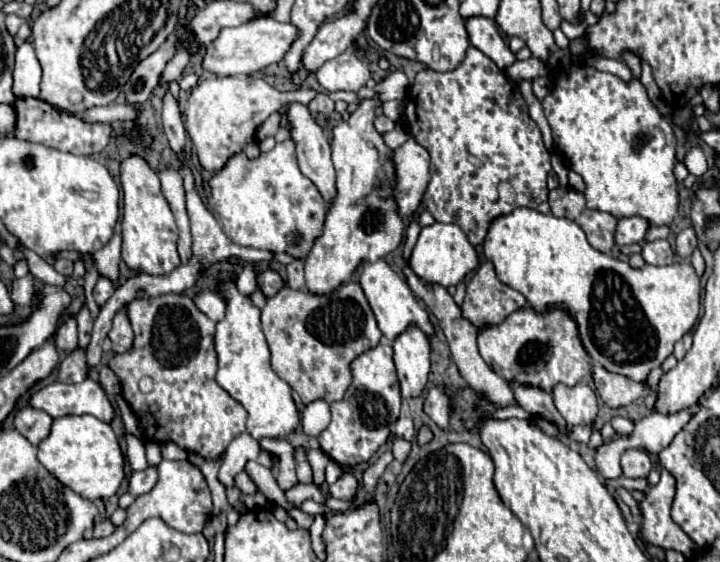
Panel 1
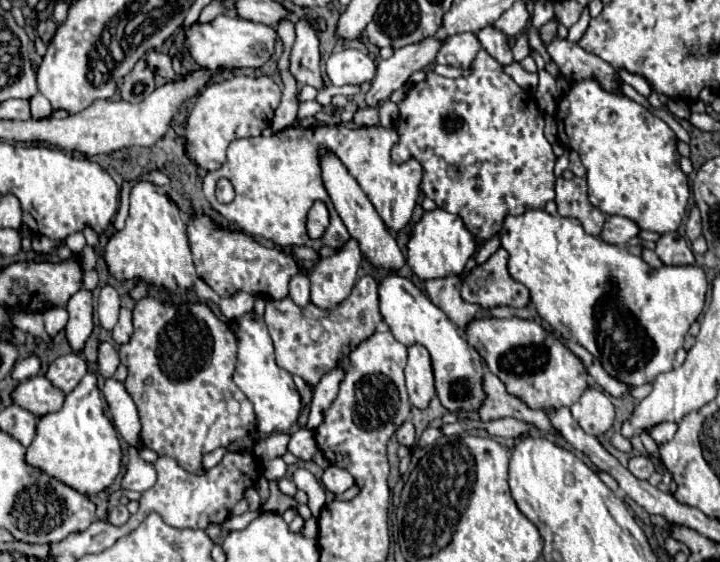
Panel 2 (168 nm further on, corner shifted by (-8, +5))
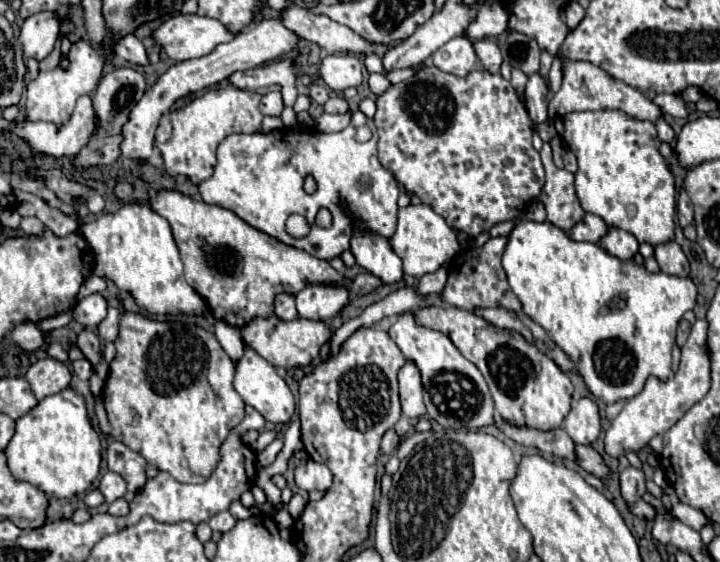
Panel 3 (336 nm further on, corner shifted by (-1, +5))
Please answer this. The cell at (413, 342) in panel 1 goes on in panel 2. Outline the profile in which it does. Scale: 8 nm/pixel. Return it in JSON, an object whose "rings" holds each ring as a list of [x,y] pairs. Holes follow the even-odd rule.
{"rings":[[[419,344],[409,348],[409,360],[405,366],[405,380],[407,380],[407,392],[409,392],[411,404],[419,410],[427,408],[431,398],[435,396],[433,368],[431,368],[429,352],[425,352],[425,348],[421,348]]]}

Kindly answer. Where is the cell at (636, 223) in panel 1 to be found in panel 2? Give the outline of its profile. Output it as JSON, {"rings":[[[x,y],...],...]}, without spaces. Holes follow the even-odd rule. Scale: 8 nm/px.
{"rings":[[[607,216],[603,230],[601,230],[601,240],[609,242],[609,244],[627,244],[631,238],[635,238],[639,234],[639,226],[623,216]]]}

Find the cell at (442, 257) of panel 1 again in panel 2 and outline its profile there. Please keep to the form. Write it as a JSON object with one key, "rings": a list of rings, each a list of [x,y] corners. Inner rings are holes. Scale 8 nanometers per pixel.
{"rings":[[[435,208],[425,212],[417,224],[411,224],[411,236],[407,242],[407,264],[421,280],[443,278],[451,274],[461,274],[467,260],[475,254],[475,242],[459,216]]]}

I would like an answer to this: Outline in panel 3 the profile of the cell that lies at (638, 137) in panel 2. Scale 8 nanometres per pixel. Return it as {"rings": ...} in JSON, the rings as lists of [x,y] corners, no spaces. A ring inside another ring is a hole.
{"rings":[[[602,110],[602,112],[568,112],[566,116],[560,118],[562,126],[558,128],[562,140],[566,142],[568,150],[574,152],[574,156],[578,158],[578,172],[576,172],[576,194],[578,194],[578,200],[582,204],[582,208],[590,214],[596,214],[600,218],[604,218],[610,226],[614,228],[622,228],[630,234],[636,236],[638,242],[648,242],[652,246],[656,244],[662,244],[662,242],[668,242],[674,238],[674,214],[676,214],[676,184],[674,184],[674,176],[670,172],[670,168],[666,166],[666,160],[662,158],[660,154],[660,140],[658,140],[658,134],[656,134],[656,128],[654,128],[654,122],[650,120],[634,120],[630,116],[626,116],[626,112],[618,112],[618,110]]]}

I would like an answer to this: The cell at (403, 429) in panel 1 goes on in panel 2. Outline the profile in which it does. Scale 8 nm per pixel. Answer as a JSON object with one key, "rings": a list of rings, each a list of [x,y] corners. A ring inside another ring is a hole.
{"rings":[[[403,422],[403,424],[397,428],[395,436],[397,436],[397,440],[399,440],[403,446],[413,448],[413,444],[415,444],[415,428],[413,428],[411,422]]]}

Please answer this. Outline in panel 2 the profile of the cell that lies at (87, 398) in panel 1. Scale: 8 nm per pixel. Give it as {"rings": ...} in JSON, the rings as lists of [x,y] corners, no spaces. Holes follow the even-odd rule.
{"rings":[[[33,376],[23,384],[17,384],[17,388],[11,392],[11,400],[31,414],[43,416],[57,412],[57,408],[61,408],[65,400],[65,394],[59,388],[53,388],[53,384],[45,380],[45,376]]]}

